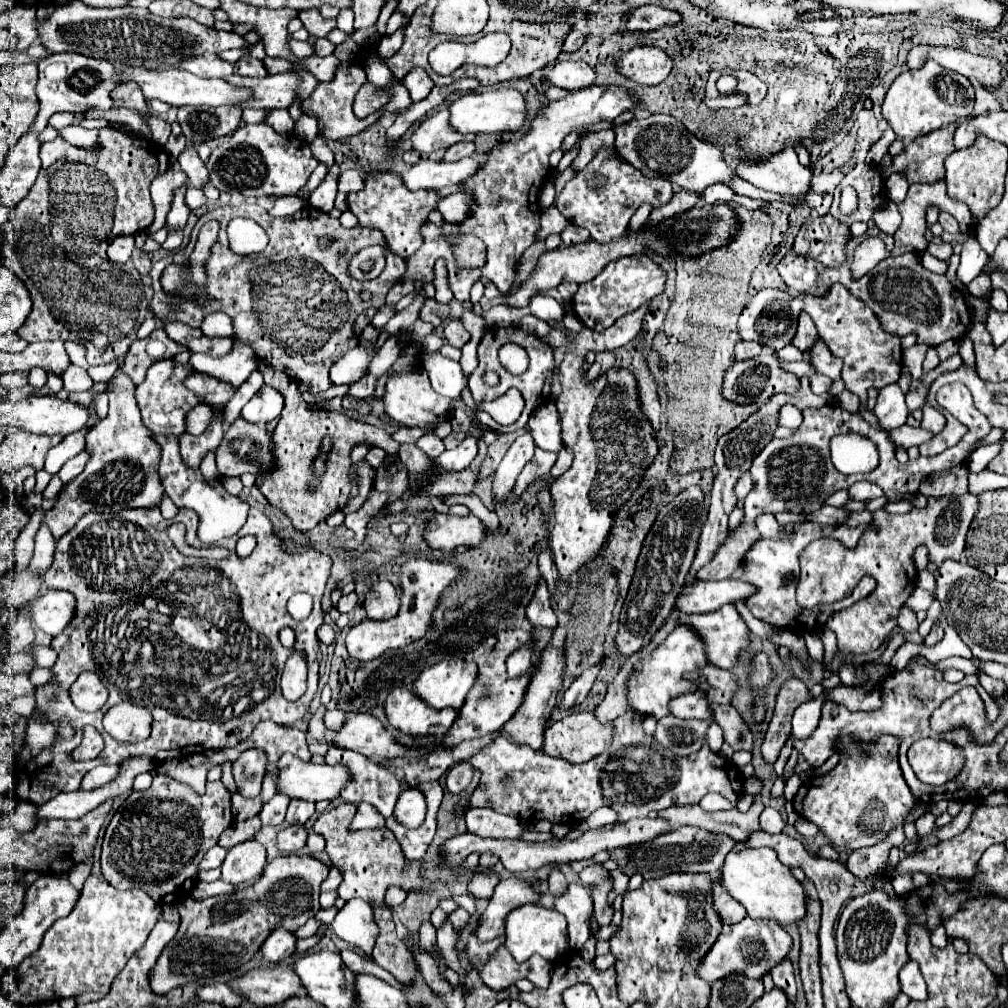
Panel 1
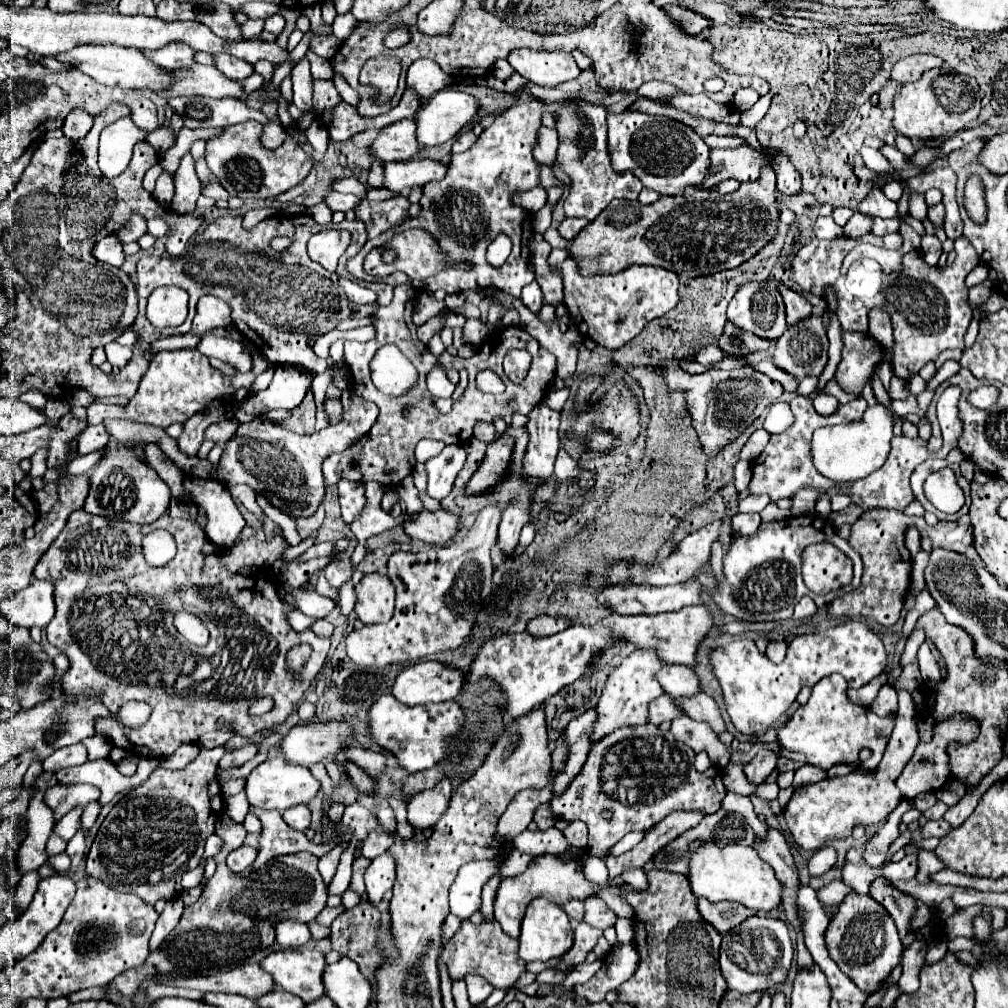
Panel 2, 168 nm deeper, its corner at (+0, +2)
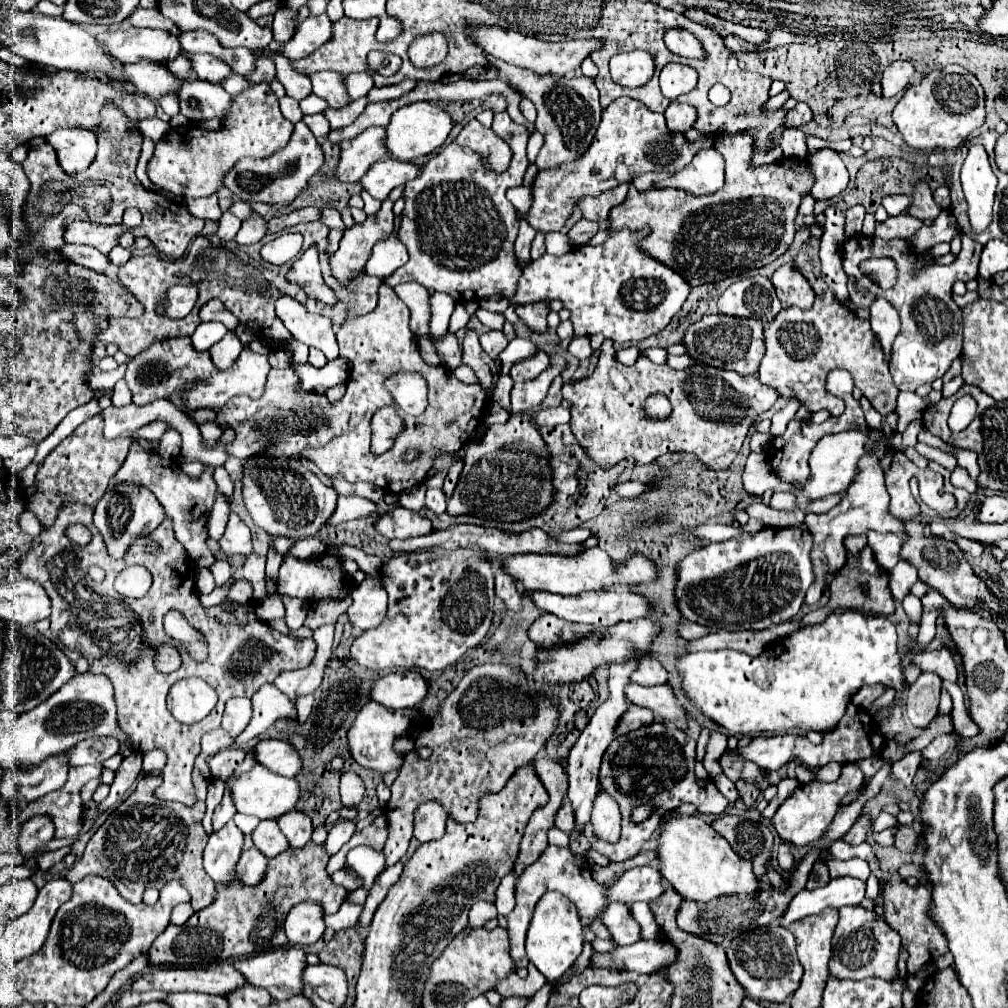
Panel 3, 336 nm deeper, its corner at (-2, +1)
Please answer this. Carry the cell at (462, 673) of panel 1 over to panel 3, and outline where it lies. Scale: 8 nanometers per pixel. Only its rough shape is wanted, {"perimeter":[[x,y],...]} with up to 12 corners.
{"perimeter":[[417,670],[375,682],[371,700],[387,708],[413,708],[429,694]]}

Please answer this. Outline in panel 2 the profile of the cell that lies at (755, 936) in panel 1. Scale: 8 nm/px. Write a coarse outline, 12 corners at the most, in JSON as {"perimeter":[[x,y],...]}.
{"perimeter":[[755,915],[723,937],[729,989],[771,991],[793,959],[781,919]]}

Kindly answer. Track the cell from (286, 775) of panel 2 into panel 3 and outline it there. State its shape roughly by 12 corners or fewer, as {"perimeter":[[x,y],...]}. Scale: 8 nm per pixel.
{"perimeter":[[261,764],[233,780],[237,812],[261,820],[291,812],[295,778]]}

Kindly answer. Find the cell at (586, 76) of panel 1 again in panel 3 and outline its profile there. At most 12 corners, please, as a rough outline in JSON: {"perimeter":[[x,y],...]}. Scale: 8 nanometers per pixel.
{"perimeter":[[477,26],[471,36],[491,56],[539,72],[573,74],[593,40],[543,42]]}

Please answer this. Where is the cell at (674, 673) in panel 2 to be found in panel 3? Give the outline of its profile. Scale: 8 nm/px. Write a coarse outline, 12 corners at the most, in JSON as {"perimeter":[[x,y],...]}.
{"perimeter":[[641,658],[631,680],[641,686],[667,684],[655,658]]}

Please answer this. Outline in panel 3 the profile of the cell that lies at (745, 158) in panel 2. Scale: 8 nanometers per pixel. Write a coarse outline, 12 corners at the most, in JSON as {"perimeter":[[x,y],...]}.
{"perimeter":[[699,150],[681,172],[655,186],[713,194],[723,186],[723,156]]}

